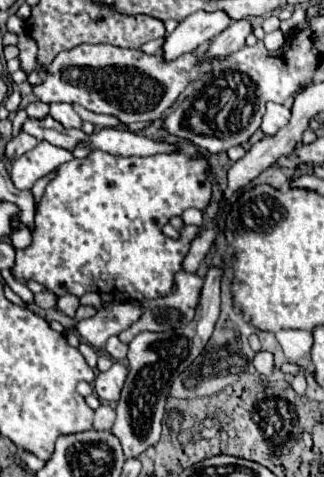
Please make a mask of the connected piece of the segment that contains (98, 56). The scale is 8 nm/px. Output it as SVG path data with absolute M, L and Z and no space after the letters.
M83 43L71 51L61 51L47 67L47 79L33 85L33 93L43 103L79 103L89 111L117 115L131 131L139 131L163 117L163 113L179 99L181 91L211 71L213 63L199 63L197 53L181 55L165 63L161 53L145 55L135 49L121 49L113 45Z

